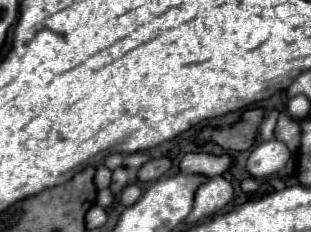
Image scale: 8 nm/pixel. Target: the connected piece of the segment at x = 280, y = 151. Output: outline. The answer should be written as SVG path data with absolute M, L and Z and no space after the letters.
M271 139L271 141L257 145L251 151L251 155L247 159L247 171L253 177L269 177L269 175L279 173L285 167L285 163L289 161L289 157L291 157L291 153L289 153L287 145L277 139Z

